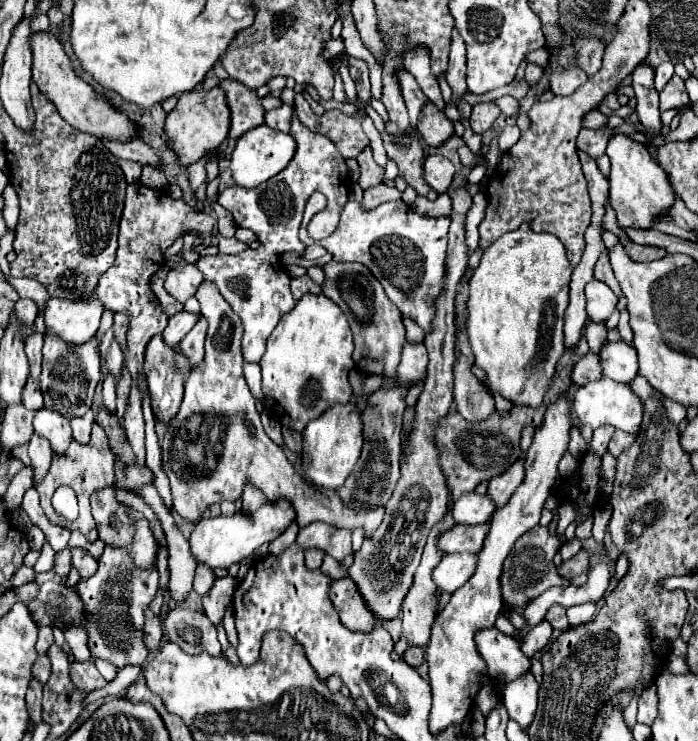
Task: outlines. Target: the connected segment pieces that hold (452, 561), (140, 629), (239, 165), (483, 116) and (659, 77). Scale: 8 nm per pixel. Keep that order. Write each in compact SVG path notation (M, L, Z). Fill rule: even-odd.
M474 553L444 555L444 559L434 569L432 577L440 591L454 593L456 589L460 589L460 585L464 585L474 575L476 563L478 563L478 557Z
M106 545L92 577L76 585L76 593L84 605L84 629L90 641L90 661L106 659L118 669L126 665L142 665L148 657L144 645L144 611L150 607L158 591L158 571L136 567L128 549Z
M260 125L258 129L250 129L248 133L244 133L234 151L232 151L232 159L230 159L230 169L232 169L232 177L236 181L236 185L240 187L256 187L264 181L268 181L270 177L278 175L294 157L296 151L296 141L292 139L290 133L282 133L282 131L274 131L268 125Z
M480 103L472 107L472 115L470 115L470 127L474 133L482 135L484 131L488 131L493 122L498 118L501 111L494 103Z
M668 61L668 63L662 63L662 65L658 65L658 67L654 69L654 73L656 73L656 77L654 77L656 89L662 91L664 85L670 81L670 77L674 75L674 65L672 65L670 61Z

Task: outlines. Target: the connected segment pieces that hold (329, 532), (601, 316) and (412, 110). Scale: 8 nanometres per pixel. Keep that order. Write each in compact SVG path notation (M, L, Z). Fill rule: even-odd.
M312 523L304 529L298 531L296 543L300 549L310 549L316 547L330 557L334 557L338 563L352 553L352 543L350 543L350 531L348 529L338 529L332 525L324 523Z
M592 279L584 287L584 295L586 295L586 313L590 321L602 323L616 311L616 305L618 305L616 295L602 281Z
M400 69L400 71L398 71L398 79L400 79L402 95L404 95L404 101L406 101L406 107L408 107L410 125L414 127L416 121L418 121L418 113L420 113L420 109L428 103L428 97L424 97L422 89L416 85L414 77L412 77L406 69Z

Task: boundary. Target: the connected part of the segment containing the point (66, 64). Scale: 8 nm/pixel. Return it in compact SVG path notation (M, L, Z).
M34 33L32 35L32 55L34 55L34 65L32 65L32 81L38 85L40 93L46 95L62 119L72 125L74 129L98 137L98 139L108 139L108 141L120 141L128 143L138 137L140 129L134 121L128 119L128 115L116 111L108 99L100 97L72 67L72 61L64 53L60 41L48 33Z

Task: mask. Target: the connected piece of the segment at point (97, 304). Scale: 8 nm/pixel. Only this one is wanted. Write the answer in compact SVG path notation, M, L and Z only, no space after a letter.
M96 291L86 299L64 301L50 299L46 311L46 333L56 333L74 345L88 341L100 327L100 315L104 311Z

